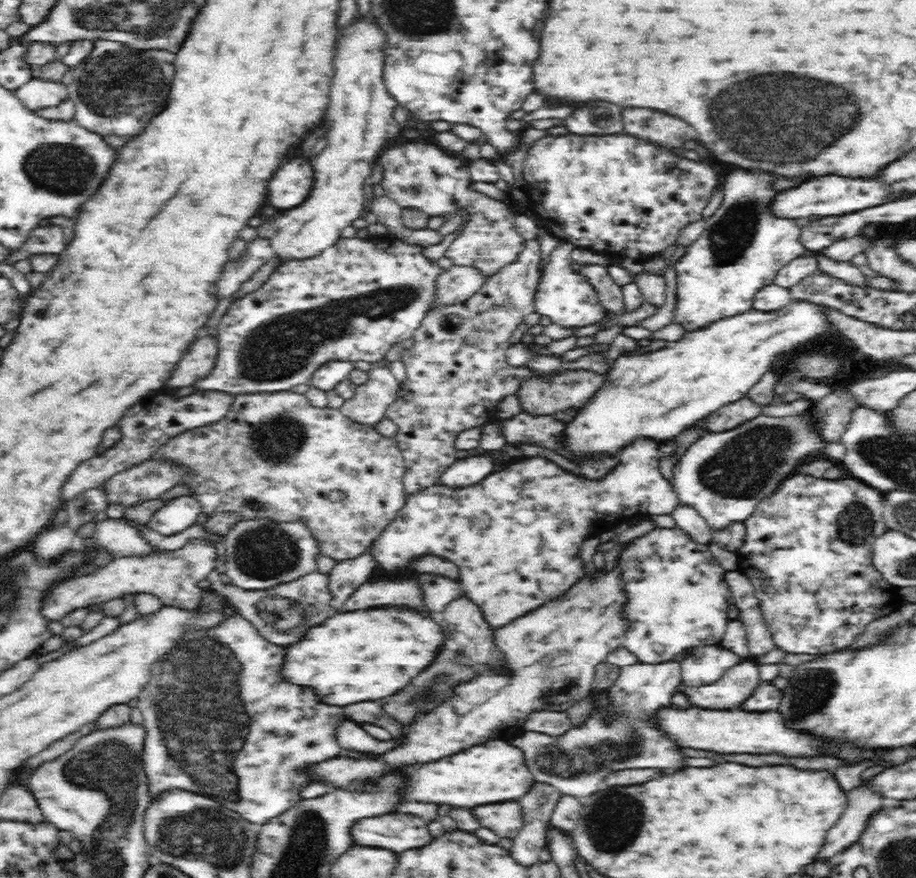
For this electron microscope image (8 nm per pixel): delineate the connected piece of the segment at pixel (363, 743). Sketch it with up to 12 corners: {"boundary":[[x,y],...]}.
{"boundary":[[344,720],[336,730],[342,748],[384,754],[400,740],[378,740],[356,722]]}

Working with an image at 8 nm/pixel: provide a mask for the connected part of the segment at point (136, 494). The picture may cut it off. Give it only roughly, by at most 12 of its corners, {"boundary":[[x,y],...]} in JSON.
{"boundary":[[148,458],[104,480],[106,504],[156,500],[193,475]]}

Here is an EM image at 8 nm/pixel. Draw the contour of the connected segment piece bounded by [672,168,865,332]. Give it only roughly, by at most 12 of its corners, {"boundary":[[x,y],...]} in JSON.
{"boundary":[[732,170],[720,208],[676,262],[685,331],[748,312],[791,260],[865,286],[851,261],[774,216],[778,176]]}

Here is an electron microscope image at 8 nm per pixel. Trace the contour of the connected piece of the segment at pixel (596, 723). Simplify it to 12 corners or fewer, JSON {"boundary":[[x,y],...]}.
{"boundary":[[678,664],[625,665],[582,725],[524,732],[536,783],[585,800],[628,768],[686,768],[652,716]]}

